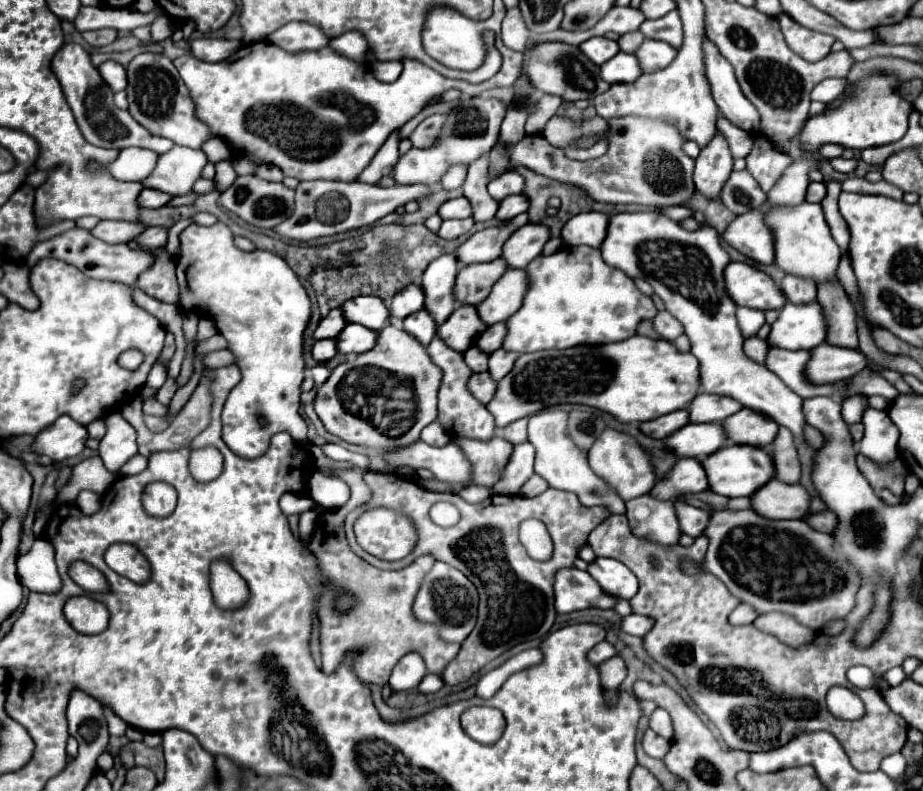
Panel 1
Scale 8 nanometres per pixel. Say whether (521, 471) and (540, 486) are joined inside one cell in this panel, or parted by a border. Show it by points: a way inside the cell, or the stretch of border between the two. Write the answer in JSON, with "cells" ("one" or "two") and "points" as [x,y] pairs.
{"cells":"two","points":[[519,494],[519,491],[522,489],[522,486],[535,473]]}

